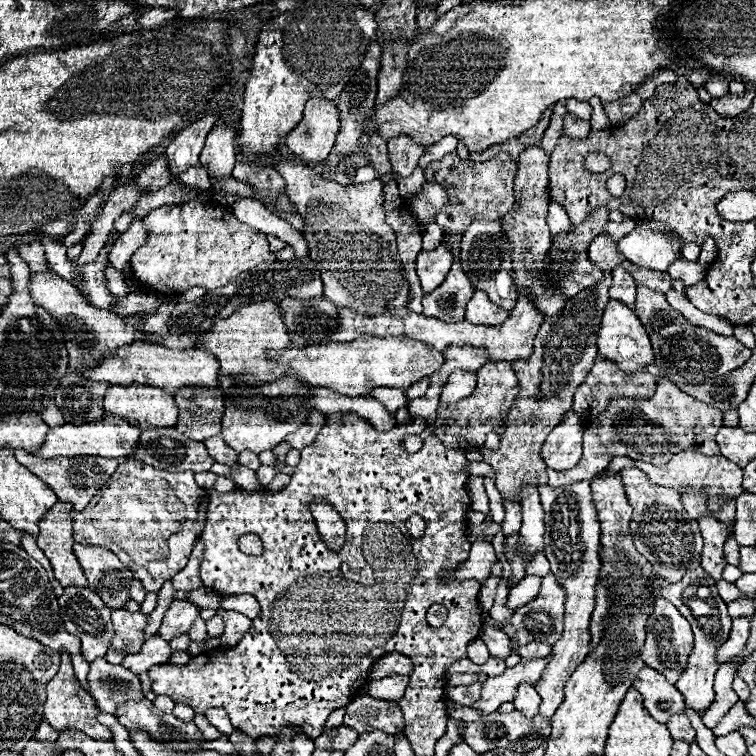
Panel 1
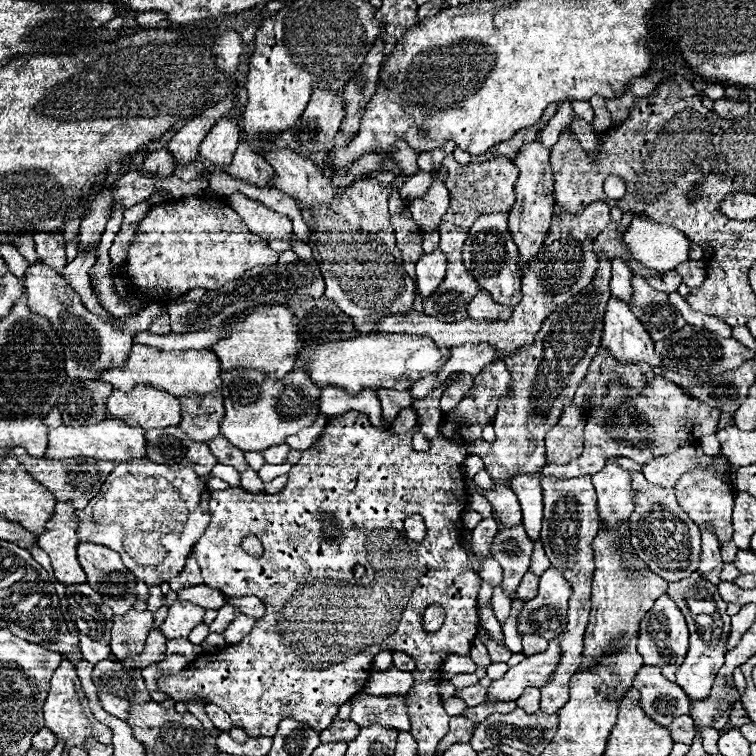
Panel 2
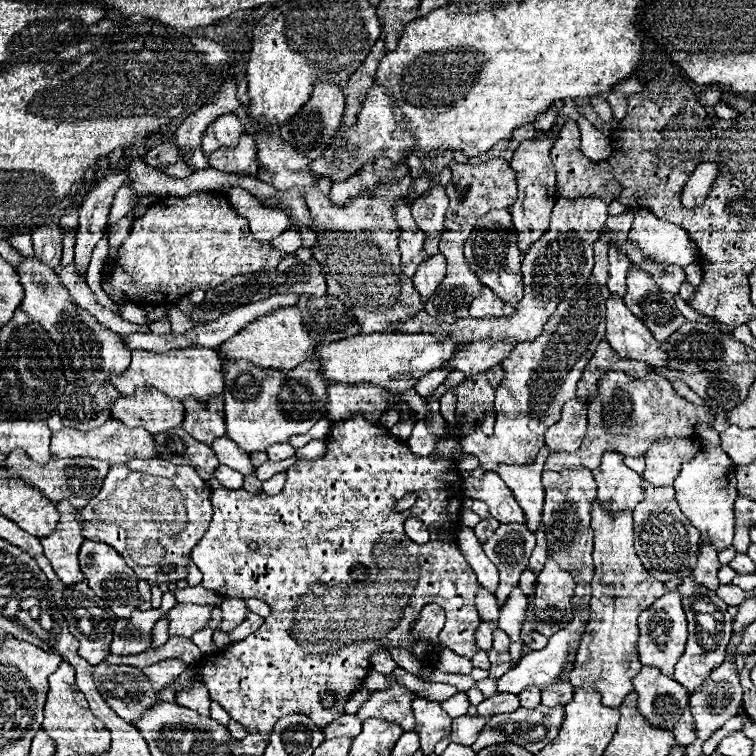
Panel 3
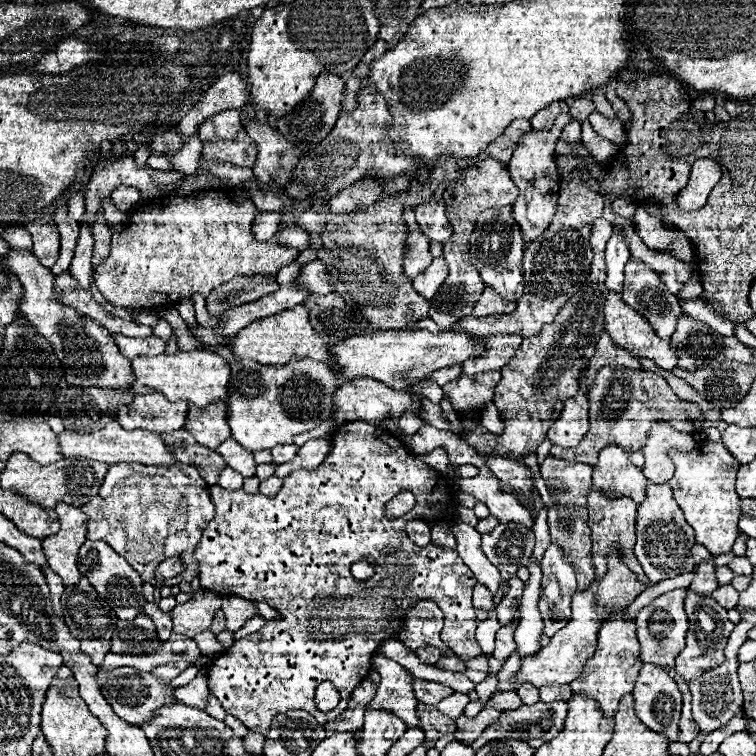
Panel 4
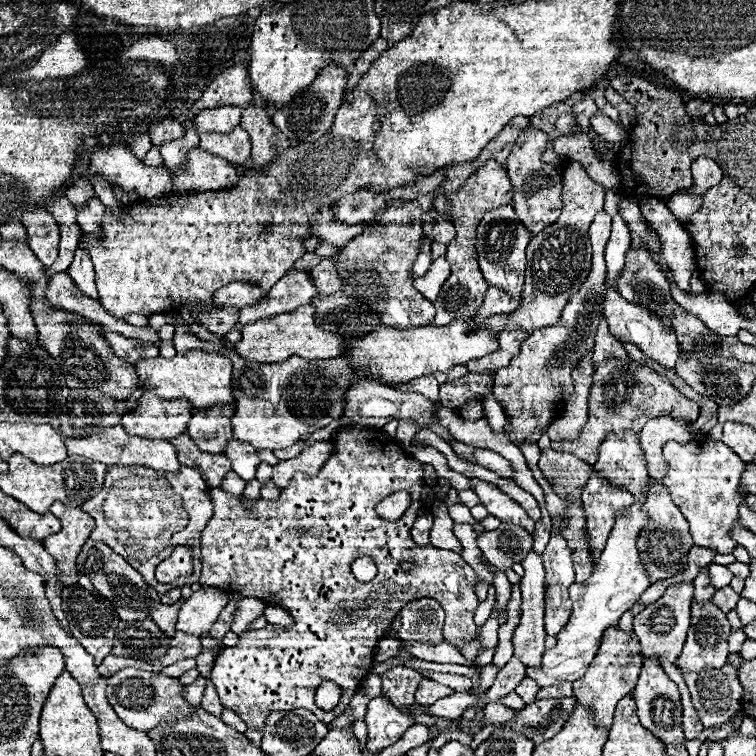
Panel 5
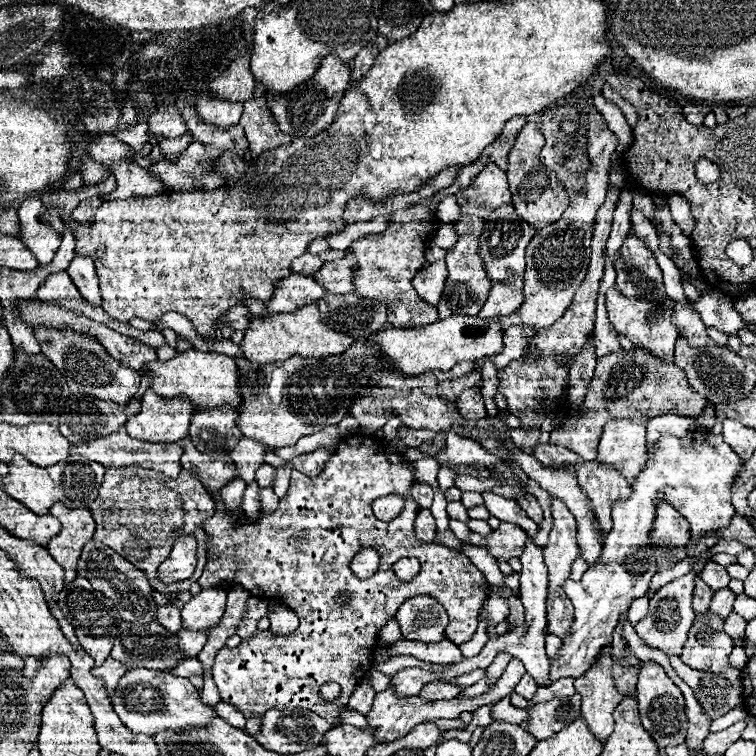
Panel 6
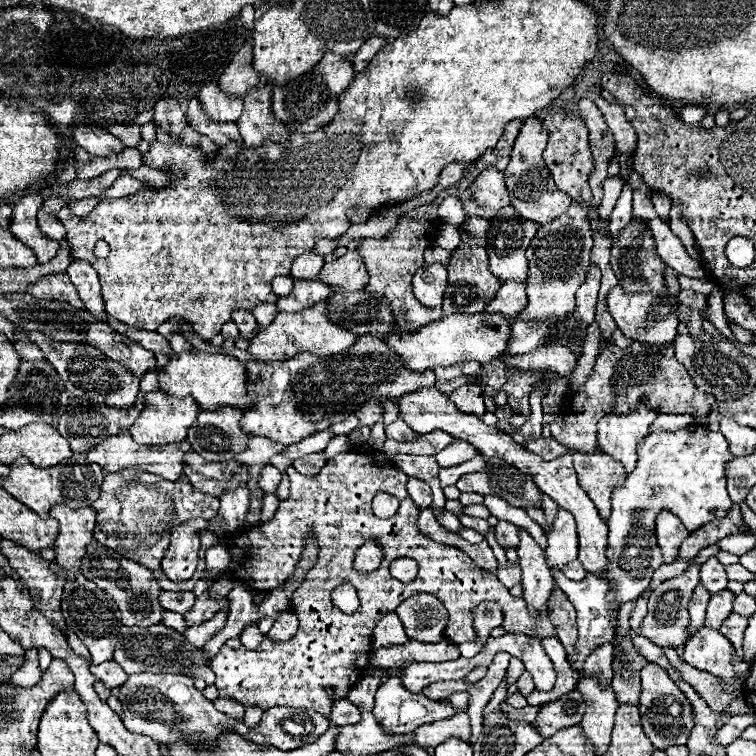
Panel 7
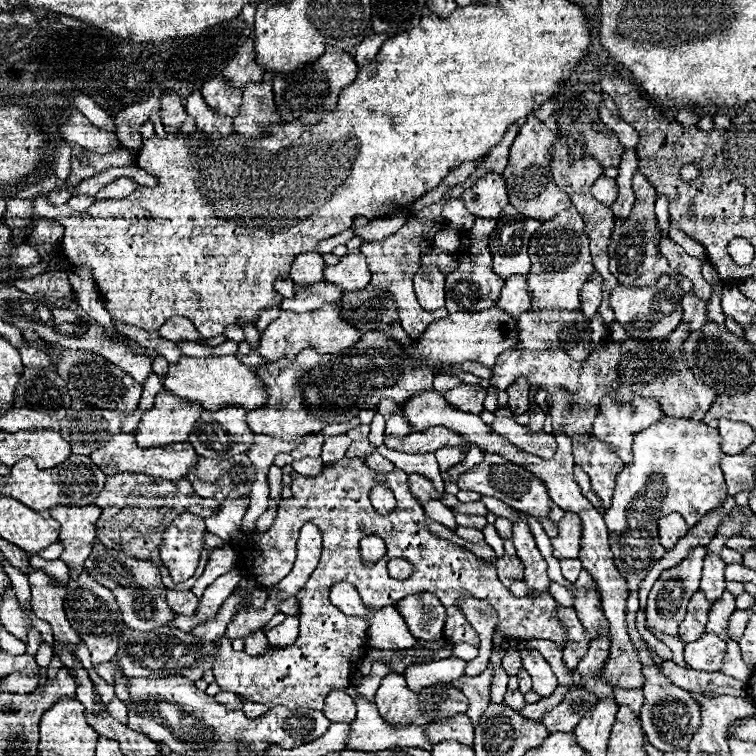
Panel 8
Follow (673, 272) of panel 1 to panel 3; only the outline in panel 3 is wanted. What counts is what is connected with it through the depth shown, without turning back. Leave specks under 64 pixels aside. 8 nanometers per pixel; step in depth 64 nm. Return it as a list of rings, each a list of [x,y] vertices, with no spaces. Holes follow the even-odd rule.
[[[692,262],[688,266],[684,266],[686,272],[686,282],[692,286],[698,286],[702,282],[702,266],[698,262]]]

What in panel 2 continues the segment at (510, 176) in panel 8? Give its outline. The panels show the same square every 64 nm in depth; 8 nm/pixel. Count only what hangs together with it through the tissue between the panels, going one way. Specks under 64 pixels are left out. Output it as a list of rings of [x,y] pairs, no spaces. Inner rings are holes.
[[[532,142],[516,154],[514,164],[518,166],[520,174],[516,180],[516,204],[508,212],[508,228],[510,234],[518,246],[518,268],[520,272],[534,262],[536,254],[544,246],[544,240],[550,232],[550,216],[552,216],[552,206],[554,206],[554,180],[552,180],[552,170],[550,170],[550,150],[544,148],[540,142]]]

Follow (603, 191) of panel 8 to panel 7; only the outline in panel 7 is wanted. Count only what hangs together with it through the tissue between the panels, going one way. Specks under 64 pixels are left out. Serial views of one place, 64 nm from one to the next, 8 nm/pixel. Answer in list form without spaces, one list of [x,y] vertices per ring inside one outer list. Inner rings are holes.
[[[610,176],[606,182],[604,182],[604,196],[602,196],[602,202],[598,206],[598,214],[600,214],[600,232],[606,234],[608,232],[608,224],[610,224],[610,212],[620,196],[620,190],[622,190],[624,182],[618,178],[618,176]]]

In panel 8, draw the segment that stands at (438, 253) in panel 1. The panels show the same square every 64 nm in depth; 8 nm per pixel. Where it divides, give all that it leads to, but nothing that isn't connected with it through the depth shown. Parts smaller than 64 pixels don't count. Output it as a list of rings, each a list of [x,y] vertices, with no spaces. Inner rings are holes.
[[[420,266],[414,274],[416,298],[428,312],[444,308],[444,280],[446,276],[436,266]]]

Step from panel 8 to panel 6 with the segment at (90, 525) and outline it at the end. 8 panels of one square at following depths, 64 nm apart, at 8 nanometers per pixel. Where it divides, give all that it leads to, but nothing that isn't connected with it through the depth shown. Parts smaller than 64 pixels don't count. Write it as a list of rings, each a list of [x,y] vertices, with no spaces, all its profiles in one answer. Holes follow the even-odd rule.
[[[56,502],[50,508],[50,514],[62,522],[62,530],[48,542],[46,550],[68,572],[64,576],[64,582],[70,584],[76,578],[78,556],[80,556],[84,544],[92,538],[96,524],[94,524],[94,518],[88,510],[84,510],[84,508],[70,510],[60,502]]]

